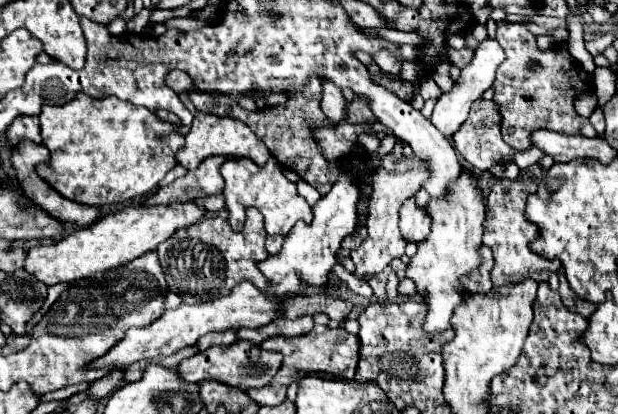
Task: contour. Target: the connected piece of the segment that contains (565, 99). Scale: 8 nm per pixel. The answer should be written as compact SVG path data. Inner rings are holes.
M520 23L516 25L498 25L496 41L504 49L505 60L498 67L492 87L494 101L500 105L502 115L502 137L516 149L526 151L532 147L530 135L536 129L552 129L568 135L594 137L596 131L586 117L580 117L574 109L574 101L582 91L592 89L590 75L582 65L568 53L568 45L540 51L536 37ZM534 65L534 71L528 69Z

